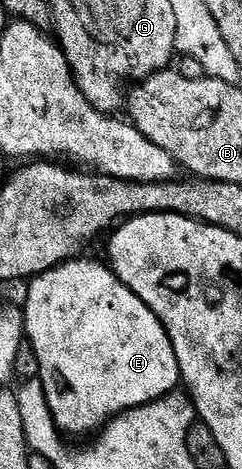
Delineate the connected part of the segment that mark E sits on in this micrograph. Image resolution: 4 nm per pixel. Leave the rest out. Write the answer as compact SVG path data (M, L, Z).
M87 259L69 260L64 264L58 265L57 268L47 270L41 276L30 279L27 284L29 293L25 296L25 304L23 303L25 335L27 343L35 346L35 355L39 357L39 366L41 367L39 379L45 391L47 404L53 415L53 421L57 423L62 433L69 438L72 438L72 436L85 436L88 432L93 431L93 433L96 433L98 430L104 429L105 425L114 416L121 412L126 412L128 408L138 408L144 404L150 404L153 400L168 396L170 392L181 384L181 371L179 370L179 362L175 358L175 350L171 346L171 338L167 334L165 327L159 322L157 315L120 280L108 263L101 262L101 264L96 264L95 261Z

